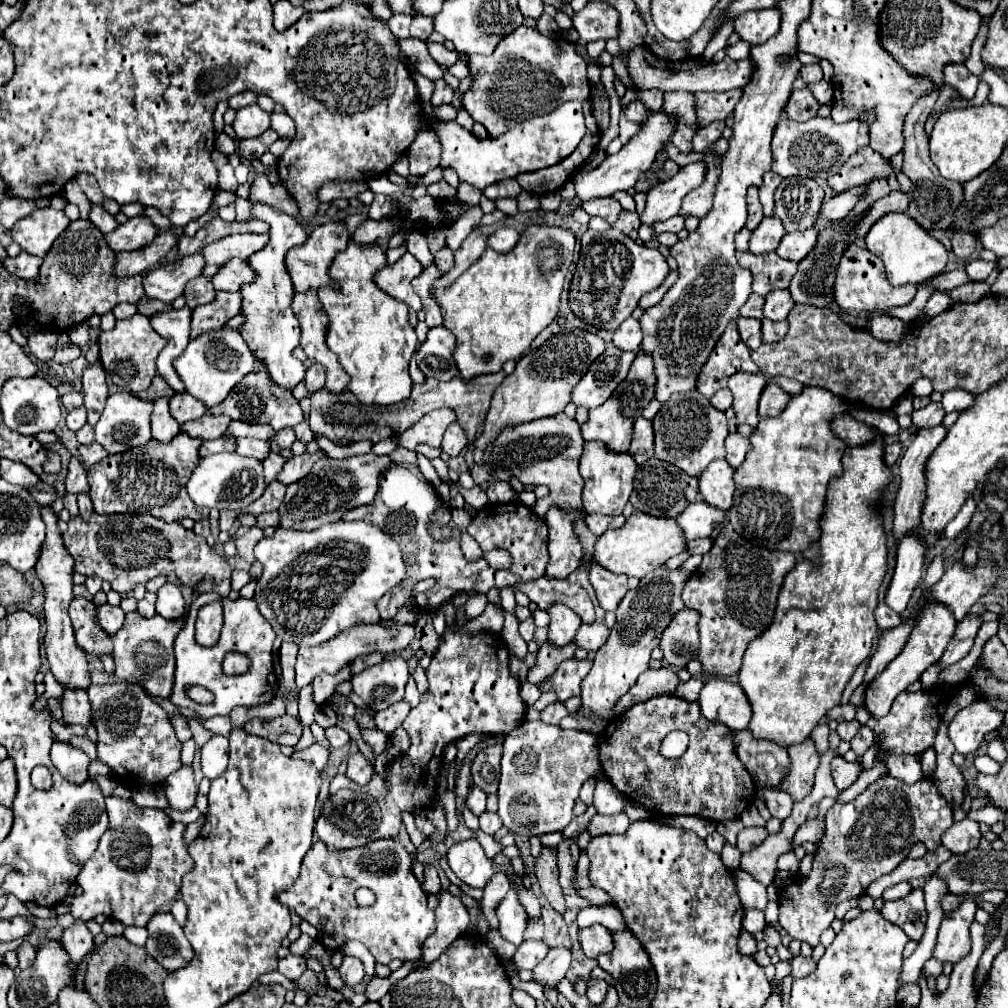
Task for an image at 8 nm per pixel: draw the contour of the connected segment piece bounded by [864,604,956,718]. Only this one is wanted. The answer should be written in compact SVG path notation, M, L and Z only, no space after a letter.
M928 604L922 614L918 614L918 620L916 620L916 626L906 642L906 646L902 648L902 652L886 666L886 670L882 674L878 674L866 688L866 700L864 700L864 706L866 710L874 716L874 718L880 718L880 716L886 716L890 712L890 706L894 702L894 698L904 692L912 682L916 682L922 672L936 664L940 660L940 656L944 654L950 638L954 636L956 632L956 620L952 618L952 612L946 608L946 606L940 606L940 604Z

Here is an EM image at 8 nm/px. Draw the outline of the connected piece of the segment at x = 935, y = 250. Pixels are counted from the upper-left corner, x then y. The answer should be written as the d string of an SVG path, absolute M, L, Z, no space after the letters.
M892 212L884 218L880 218L868 232L866 236L868 250L876 254L884 266L886 266L886 276L892 286L904 286L904 284L922 284L932 280L936 274L942 274L948 262L948 252L938 242L932 238L924 228L920 228L918 222L908 218L906 212Z

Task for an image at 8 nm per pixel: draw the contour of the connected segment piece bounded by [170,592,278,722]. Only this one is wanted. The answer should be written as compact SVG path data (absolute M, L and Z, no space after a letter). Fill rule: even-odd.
M214 592L196 596L196 600L192 602L192 606L188 610L186 624L174 642L176 674L174 674L174 690L170 694L170 702L174 706L196 710L202 718L202 722L216 716L216 714L228 716L232 712L232 708L236 708L236 706L256 706L256 704L270 702L276 696L276 688L278 688L278 678L274 674L274 658L272 658L274 638L276 638L276 634L274 634L272 626L260 614L254 600L246 600L246 598L228 600L228 598L216 596ZM210 602L220 602L224 606L224 628L222 628L220 640L208 648L208 646L200 646L194 640L194 622L196 622L198 610ZM226 652L242 652L242 654L250 656L250 660L252 660L250 670L246 674L240 674L240 676L226 676L222 670L222 660L224 660ZM190 684L200 684L200 686L208 688L214 694L214 702L212 704L192 702L184 692L184 688Z

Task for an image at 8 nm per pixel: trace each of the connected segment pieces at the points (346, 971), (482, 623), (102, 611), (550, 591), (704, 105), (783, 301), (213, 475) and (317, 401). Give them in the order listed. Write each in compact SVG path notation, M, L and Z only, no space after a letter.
M344 956L342 964L340 964L340 976L348 986L356 986L362 982L364 978L364 966L358 958L354 956Z
M488 604L486 610L474 618L468 626L464 626L466 634L476 634L476 630L488 630L488 632L502 632L502 624L504 624L504 610Z
M102 604L102 606L98 606L98 622L108 634L114 634L116 630L120 630L120 626L124 622L124 612L120 606Z
M538 578L530 582L520 582L516 584L516 590L524 592L532 602L538 604L540 610L548 610L554 604L564 604L572 608L584 624L594 622L594 612L592 612L592 600L584 588L578 584L570 584L568 580L548 580L548 578Z
M738 90L730 92L696 92L698 126L708 126L714 120L726 120L738 102Z
M774 290L772 294L766 296L764 318L768 318L768 320L786 320L792 308L794 308L794 302L792 302L792 296L788 294L788 290Z
M222 452L222 454L210 454L200 460L200 464L192 470L192 476L188 478L186 490L188 496L196 506L206 508L246 508L254 500L258 500L264 494L264 472L262 462L256 458L244 458L236 452Z
M506 372L478 376L470 382L464 382L460 376L452 378L450 382L440 382L436 378L426 378L424 384L414 384L412 396L406 402L398 402L396 406L386 406L386 408L366 406L366 404L358 402L356 396L352 396L350 392L340 394L338 396L340 400L336 398L334 406L330 406L330 394L326 392L326 388L320 388L320 390L310 394L312 410L308 414L308 422L310 422L310 430L314 432L314 436L326 436L334 444L338 444L338 442L354 444L354 442L360 442L360 440L370 440L372 444L376 444L378 440L398 438L398 434L406 432L410 426L414 426L424 414L448 406L456 412L458 424L466 430L468 438L472 440L476 436L478 424L482 424L486 420L492 394L496 392L496 388L500 386L500 382L504 378L506 378Z

